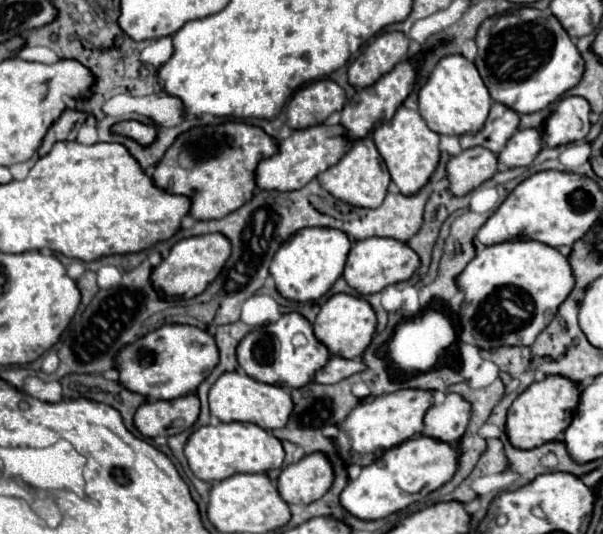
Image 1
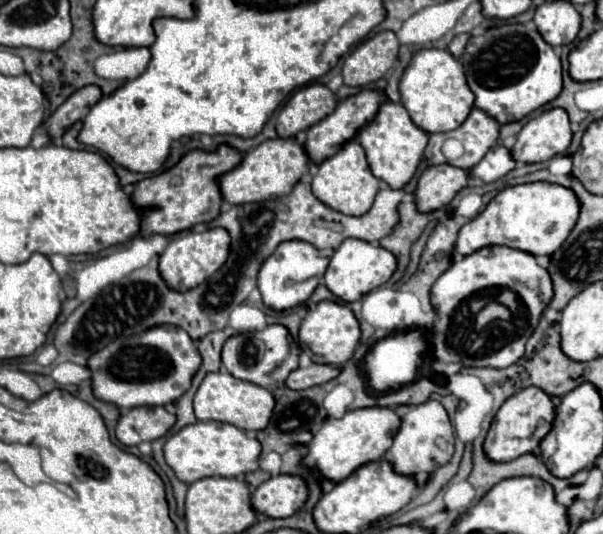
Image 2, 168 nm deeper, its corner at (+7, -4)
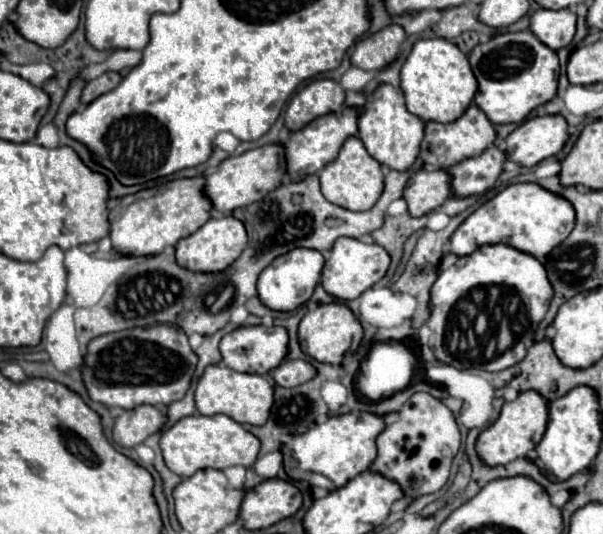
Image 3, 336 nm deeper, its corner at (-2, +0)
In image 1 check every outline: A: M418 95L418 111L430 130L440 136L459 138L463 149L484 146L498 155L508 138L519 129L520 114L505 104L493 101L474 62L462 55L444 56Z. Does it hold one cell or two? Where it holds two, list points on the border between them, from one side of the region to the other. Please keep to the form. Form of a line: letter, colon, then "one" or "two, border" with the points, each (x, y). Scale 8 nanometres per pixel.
A: two, border (494, 102), (490, 106), (482, 127), (475, 133), (463, 134), (459, 138)

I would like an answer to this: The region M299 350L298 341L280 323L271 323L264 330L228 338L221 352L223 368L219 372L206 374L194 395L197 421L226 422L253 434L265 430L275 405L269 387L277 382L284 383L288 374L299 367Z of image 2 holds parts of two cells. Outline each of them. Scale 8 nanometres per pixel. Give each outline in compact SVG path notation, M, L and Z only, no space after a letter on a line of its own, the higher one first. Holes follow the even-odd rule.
M271 323L264 330L236 334L228 338L221 352L221 359L224 370L234 378L269 389L277 382L284 383L288 374L299 367L299 350L300 344L289 334L287 327L280 323Z
M221 368L204 376L193 398L194 414L197 421L218 421L232 424L245 432L259 433L265 430L271 420L275 405L274 396L267 388L234 378Z

